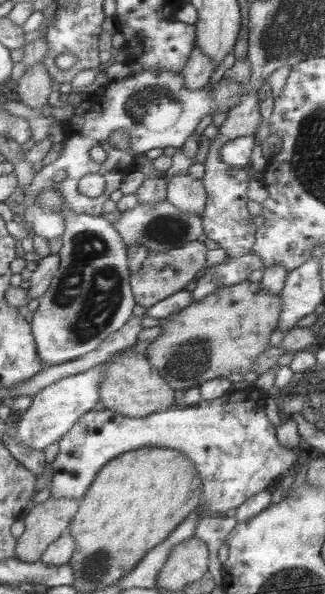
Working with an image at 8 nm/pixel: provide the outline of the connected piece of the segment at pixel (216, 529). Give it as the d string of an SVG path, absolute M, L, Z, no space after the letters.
M204 515L196 520L194 536L204 541L209 549L209 572L216 578L221 574L221 563L218 559L219 547L226 542L228 535L237 524L235 517L223 515Z

